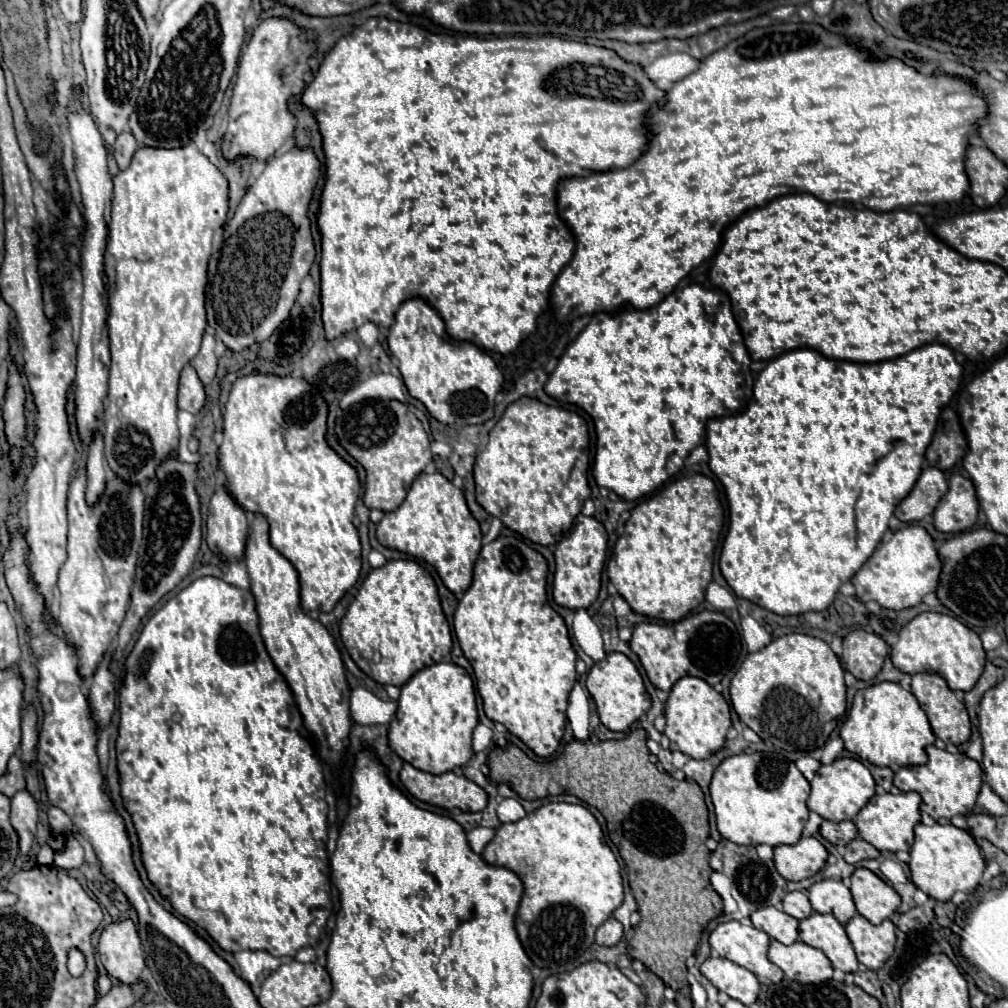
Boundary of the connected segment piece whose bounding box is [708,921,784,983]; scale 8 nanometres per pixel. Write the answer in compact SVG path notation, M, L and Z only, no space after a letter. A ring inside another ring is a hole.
M728 921L720 923L710 933L710 947L720 953L720 957L752 971L756 977L768 977L770 981L778 983L782 979L782 969L768 961L768 943L770 937L752 927L744 925L740 921Z

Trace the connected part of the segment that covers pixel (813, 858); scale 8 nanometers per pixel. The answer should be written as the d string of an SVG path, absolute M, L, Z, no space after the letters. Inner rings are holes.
M802 837L794 845L774 847L774 865L776 871L786 881L802 881L818 873L824 867L828 857L826 847L814 837Z

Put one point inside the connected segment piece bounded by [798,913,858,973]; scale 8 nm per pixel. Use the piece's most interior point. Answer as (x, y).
(821, 931)

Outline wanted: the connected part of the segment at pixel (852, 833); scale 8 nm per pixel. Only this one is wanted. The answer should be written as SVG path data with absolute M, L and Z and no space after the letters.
M822 821L820 835L832 845L848 845L848 841L852 841L858 835L858 831L852 821L840 821L840 823Z

